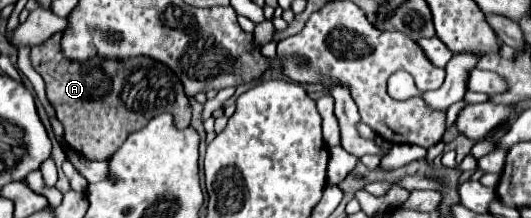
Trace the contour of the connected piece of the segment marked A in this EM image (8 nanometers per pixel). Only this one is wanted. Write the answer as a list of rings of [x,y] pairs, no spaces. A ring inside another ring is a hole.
[[[55,33],[45,43],[35,45],[31,49],[31,63],[33,63],[33,69],[43,77],[47,99],[53,105],[57,119],[65,127],[65,143],[91,161],[107,161],[123,145],[129,133],[145,127],[157,113],[169,111],[175,117],[177,127],[181,129],[189,127],[191,105],[179,77],[167,65],[151,57],[129,57],[121,61],[121,59],[109,59],[109,57],[103,59],[103,55],[95,55],[85,63],[77,63],[63,55],[61,33]]]

